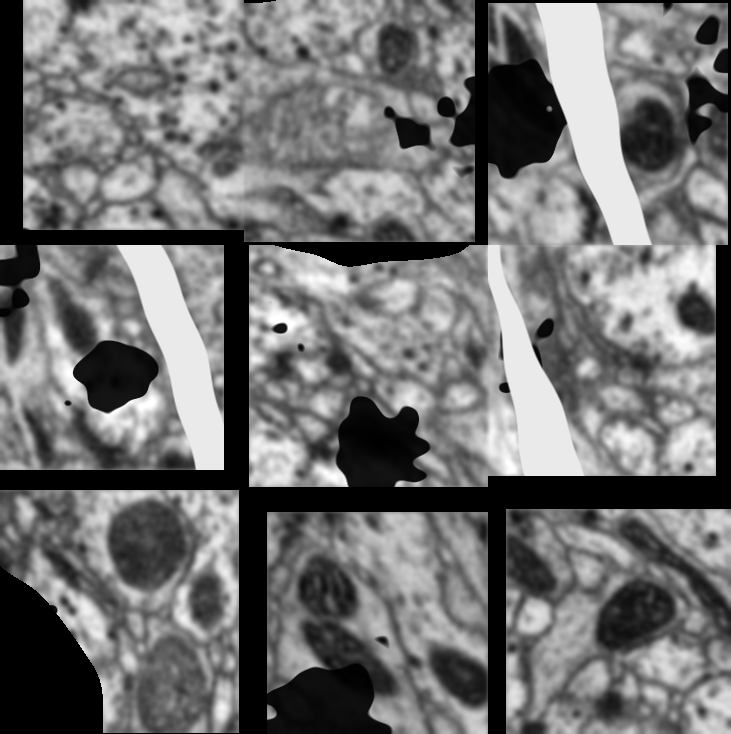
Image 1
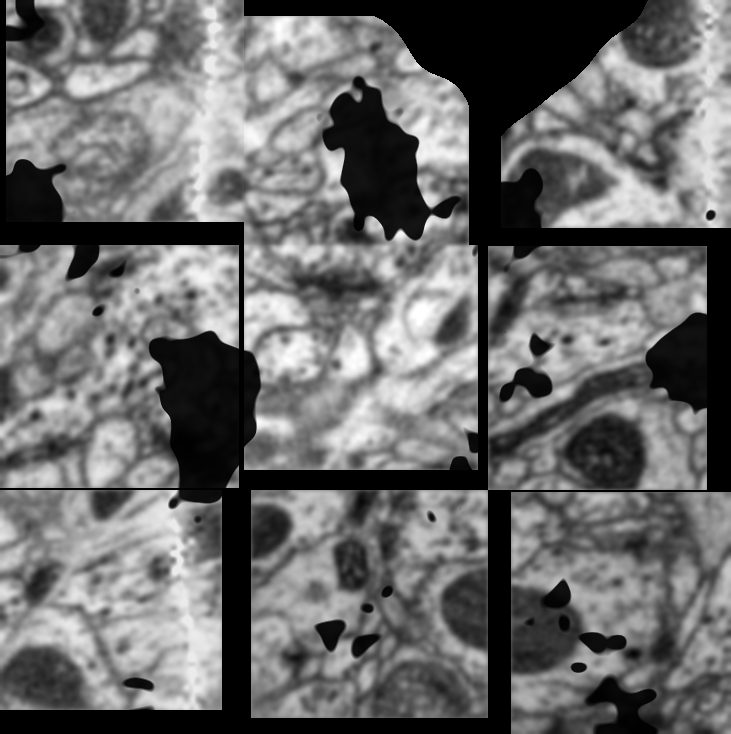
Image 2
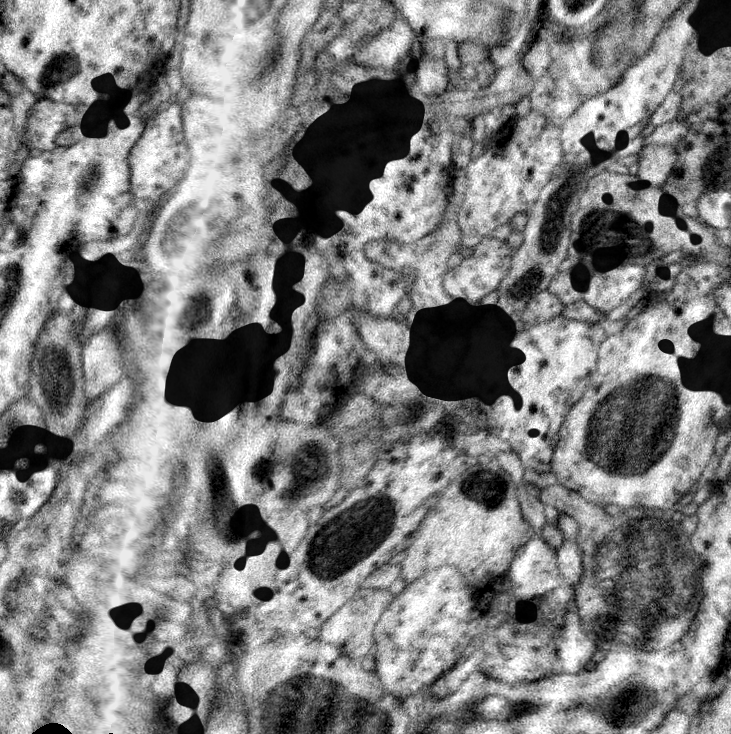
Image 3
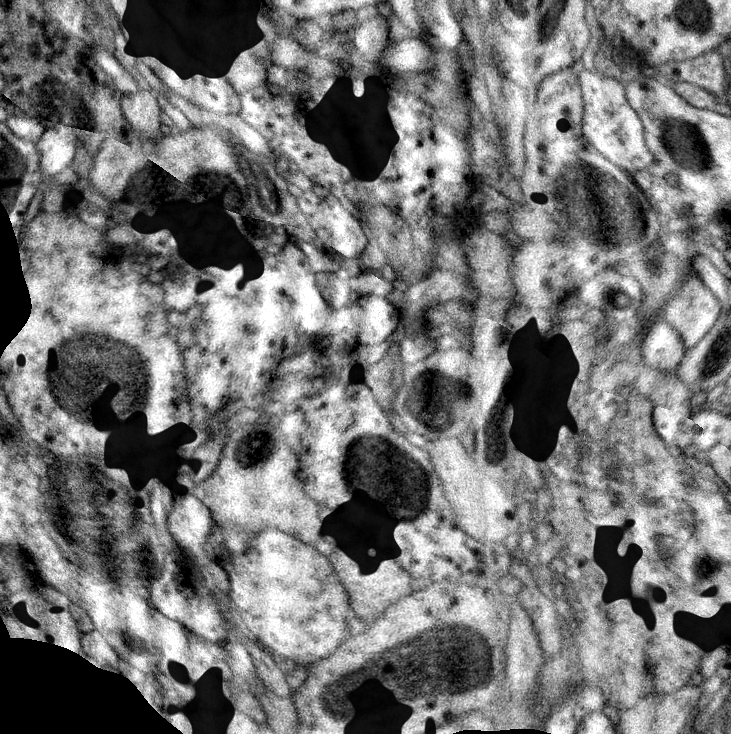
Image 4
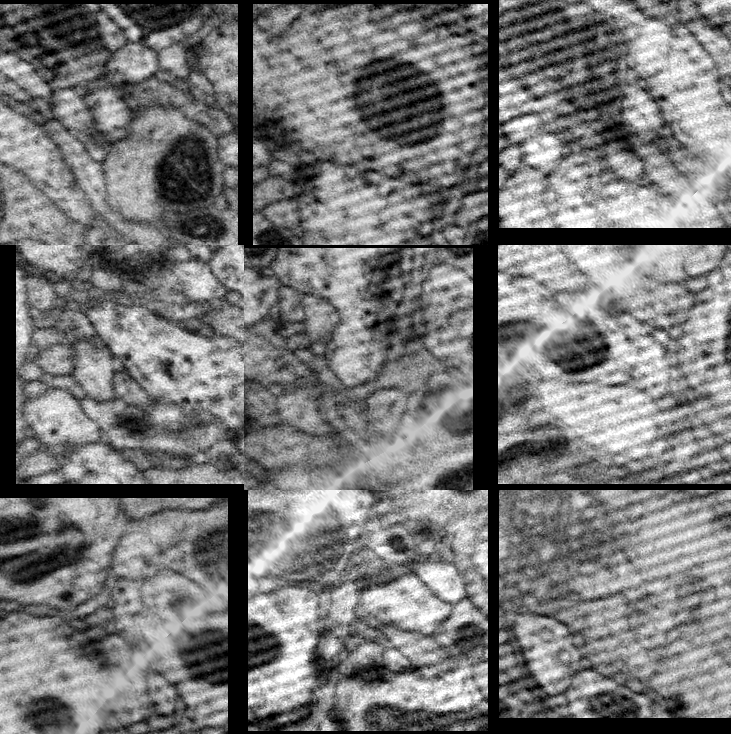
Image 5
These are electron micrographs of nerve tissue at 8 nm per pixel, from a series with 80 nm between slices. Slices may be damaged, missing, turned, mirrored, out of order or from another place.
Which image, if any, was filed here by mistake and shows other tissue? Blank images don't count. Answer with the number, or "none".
none

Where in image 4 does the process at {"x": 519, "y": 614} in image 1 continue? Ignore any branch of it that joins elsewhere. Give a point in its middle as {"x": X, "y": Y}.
{"x": 54, "y": 145}

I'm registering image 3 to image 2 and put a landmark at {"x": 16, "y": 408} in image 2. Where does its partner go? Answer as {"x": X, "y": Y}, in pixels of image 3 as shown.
{"x": 295, "y": 379}

